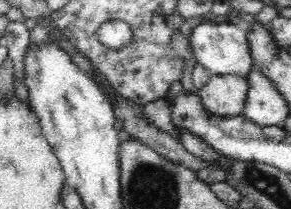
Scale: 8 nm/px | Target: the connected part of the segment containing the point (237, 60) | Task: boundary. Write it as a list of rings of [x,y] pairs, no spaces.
[[[212,19],[209,22],[197,24],[191,32],[190,41],[196,62],[203,65],[211,75],[233,74],[247,77],[252,71],[253,61],[246,32],[239,30],[233,22],[227,19]]]

